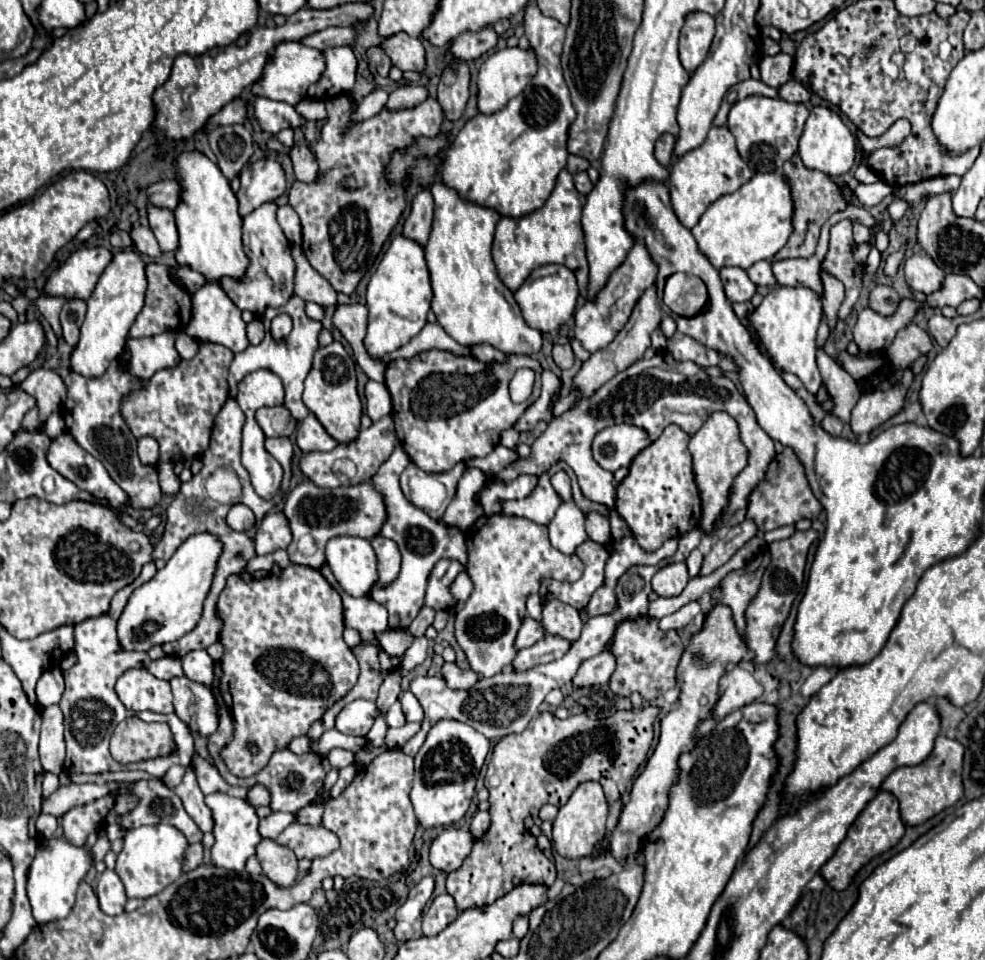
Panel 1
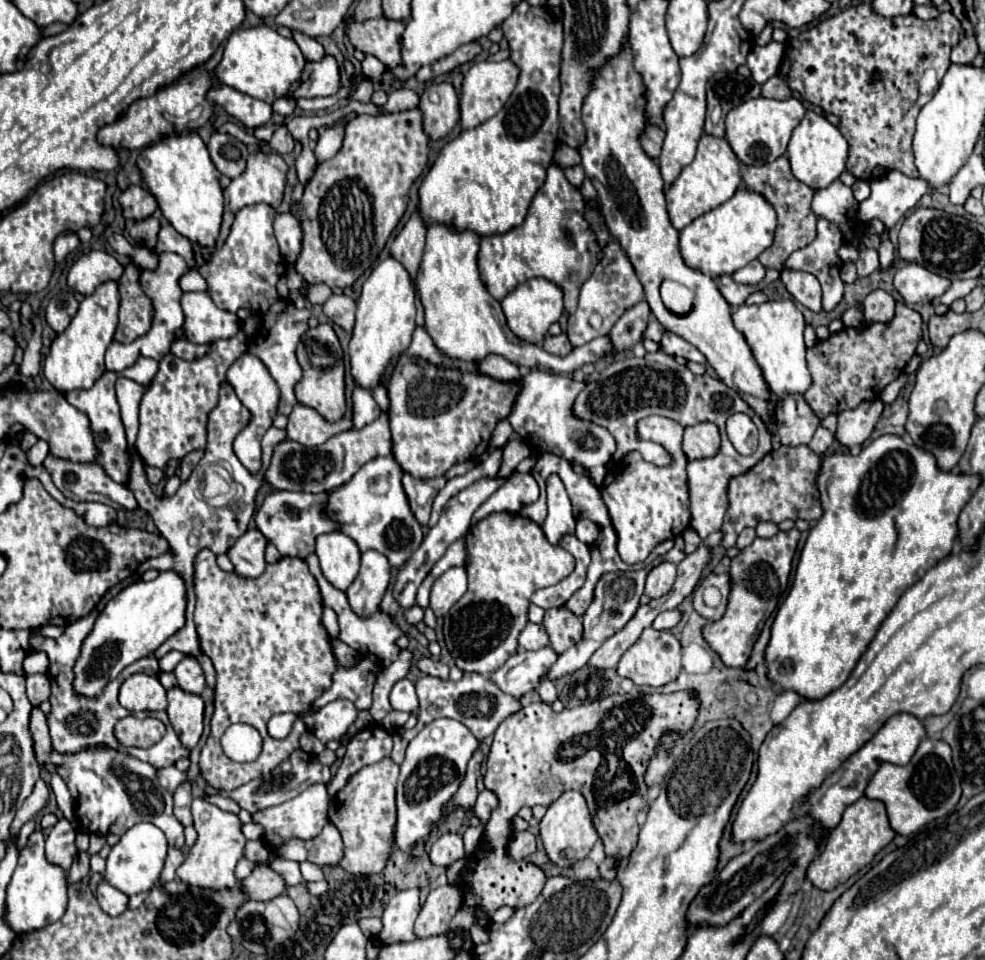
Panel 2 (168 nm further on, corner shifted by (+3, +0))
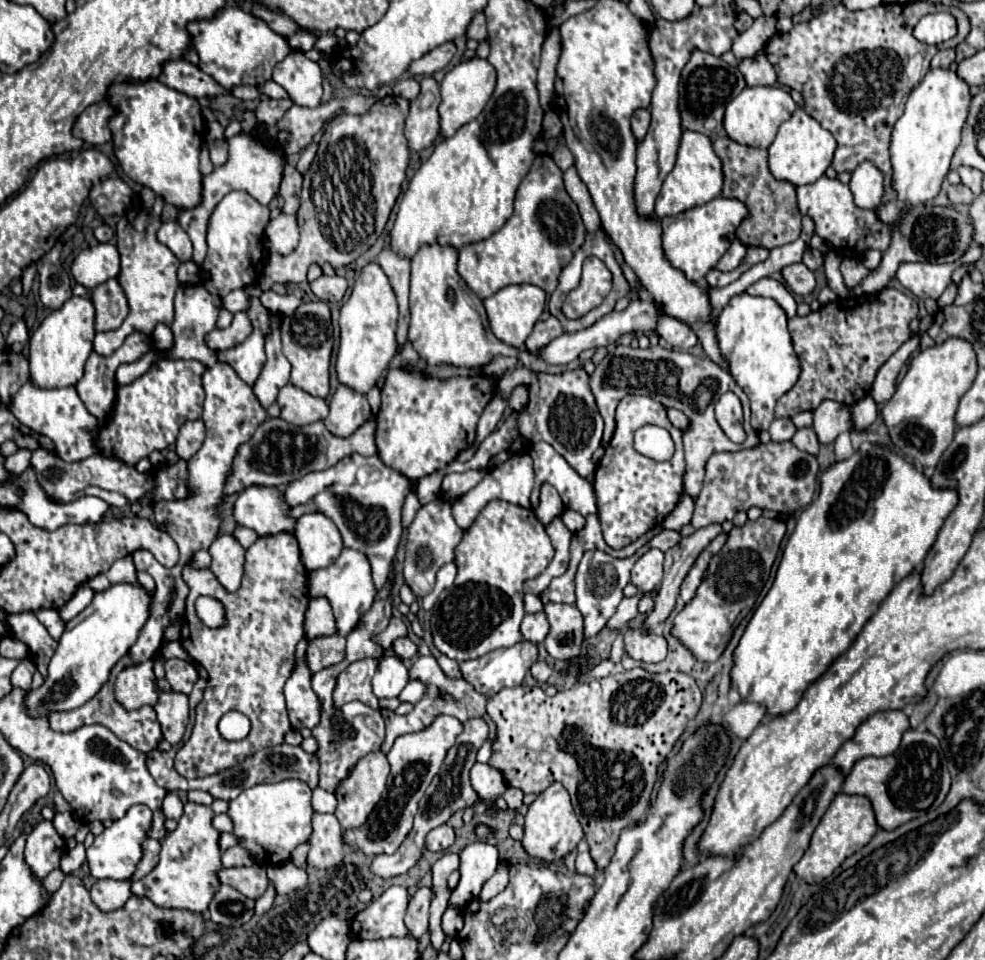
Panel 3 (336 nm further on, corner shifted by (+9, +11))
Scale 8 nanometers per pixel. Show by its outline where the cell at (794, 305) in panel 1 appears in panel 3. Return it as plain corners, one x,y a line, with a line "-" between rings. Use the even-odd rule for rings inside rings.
740,293
730,299
716,321
716,339
724,361
728,363
728,373
734,377
738,387
748,393
754,431
764,431
774,421
774,405
782,393
790,391
794,381
798,381
800,363
792,349
792,339
786,327
786,313
774,301
766,297
752,297

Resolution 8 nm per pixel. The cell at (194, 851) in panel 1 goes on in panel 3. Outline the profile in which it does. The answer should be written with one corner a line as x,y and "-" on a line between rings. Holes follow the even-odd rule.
152,837
144,839
144,843
142,843
142,859
138,861
136,871
132,873
130,881
138,881
146,873
150,873
150,869
154,869
154,865
158,863
158,849
160,849
160,843
156,839
152,839

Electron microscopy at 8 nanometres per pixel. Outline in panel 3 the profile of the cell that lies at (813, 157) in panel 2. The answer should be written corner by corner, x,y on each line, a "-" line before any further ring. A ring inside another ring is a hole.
798,107
794,115
780,125
774,143
768,147
768,167
770,173
780,181
790,181
796,187
808,185
824,175
824,171
832,161
834,149
836,141
832,133
822,129
818,121
814,121
808,113
804,113
802,107

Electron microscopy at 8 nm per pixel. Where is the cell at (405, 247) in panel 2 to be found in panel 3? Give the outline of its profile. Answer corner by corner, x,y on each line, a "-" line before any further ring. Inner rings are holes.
384,247
384,251
378,257
378,265
382,267
382,271
386,273
394,295
398,299
398,329
396,329
396,341
398,341
398,351
402,349
402,345
406,343
406,335
408,335
408,323
410,323
410,311
408,311
408,287
410,287
410,261
398,257
396,253
390,253
388,247

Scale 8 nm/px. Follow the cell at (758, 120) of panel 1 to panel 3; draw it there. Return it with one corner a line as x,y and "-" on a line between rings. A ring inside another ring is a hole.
746,87
742,89
740,95
736,95
728,103
726,115
724,115
724,129
728,137
734,139
736,143
768,149
776,137
778,127
792,117
794,109
796,109
796,103
792,101
790,93
782,87

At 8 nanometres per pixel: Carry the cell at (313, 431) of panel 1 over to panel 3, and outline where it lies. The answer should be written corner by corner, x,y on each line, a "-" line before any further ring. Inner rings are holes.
286,383
280,393
276,403
280,405
282,413
280,417
292,425
308,425
314,421
322,421
326,417
326,401
322,397
314,397
300,387
294,387
292,383

